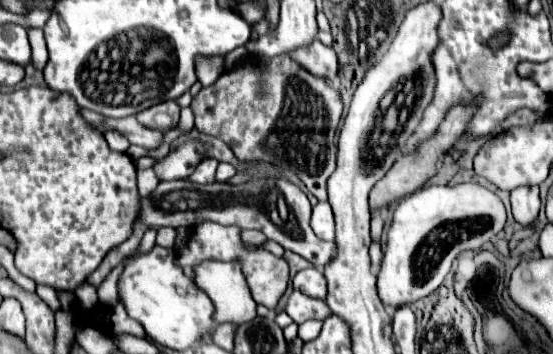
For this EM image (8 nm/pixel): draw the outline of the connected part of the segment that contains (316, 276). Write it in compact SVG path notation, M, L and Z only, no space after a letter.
M305 268L305 270L297 272L297 276L293 278L293 286L295 286L295 290L305 292L307 296L313 296L313 298L325 300L325 296L327 296L325 276L319 268Z

